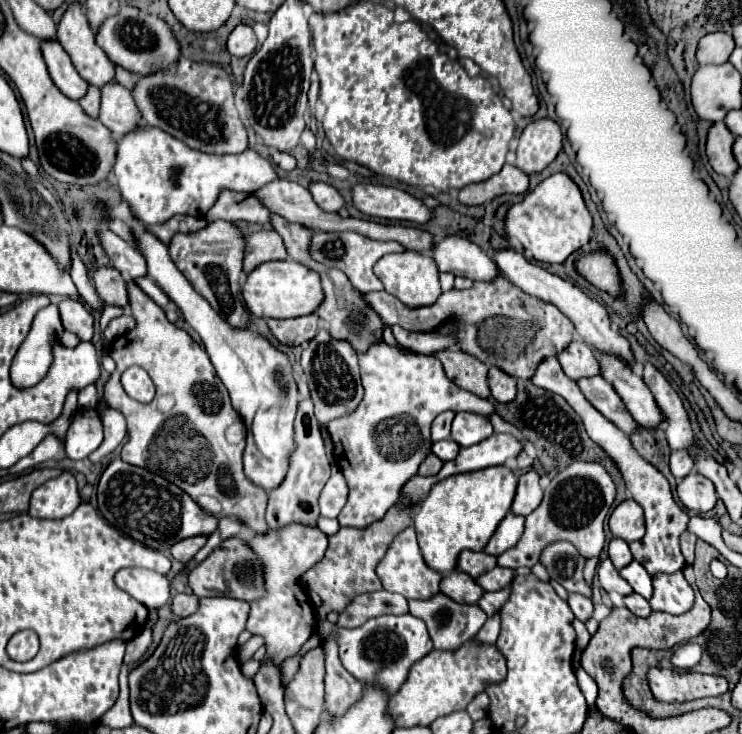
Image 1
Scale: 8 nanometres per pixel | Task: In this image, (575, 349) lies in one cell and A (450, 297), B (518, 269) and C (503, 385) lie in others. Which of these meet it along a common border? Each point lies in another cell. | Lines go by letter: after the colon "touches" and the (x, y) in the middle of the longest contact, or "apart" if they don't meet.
A: touches (565, 347)
B: touches (585, 342)
C: apart

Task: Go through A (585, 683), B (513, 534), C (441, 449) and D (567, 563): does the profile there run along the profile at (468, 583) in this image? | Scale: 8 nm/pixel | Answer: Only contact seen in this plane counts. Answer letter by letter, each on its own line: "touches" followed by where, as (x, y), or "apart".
A: apart
B: apart
C: apart
D: apart

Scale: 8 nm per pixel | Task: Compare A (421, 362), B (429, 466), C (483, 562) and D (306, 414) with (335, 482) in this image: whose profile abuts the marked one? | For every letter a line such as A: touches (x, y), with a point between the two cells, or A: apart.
A: touches (346, 485)
B: apart
C: apart
D: touches (322, 490)

